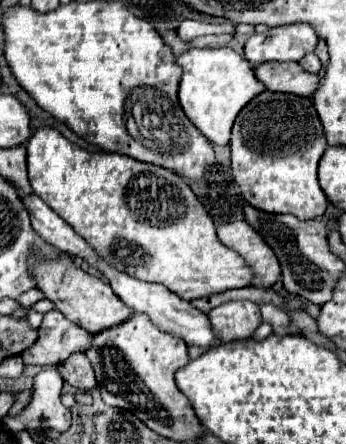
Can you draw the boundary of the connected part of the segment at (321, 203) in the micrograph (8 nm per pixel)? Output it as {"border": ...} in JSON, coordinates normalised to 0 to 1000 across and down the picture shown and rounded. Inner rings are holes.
{"border":[[[754,207],[737,216],[685,261],[668,302],[668,387],[697,441],[714,459],[777,482],[847,482],[864,495],[899,495],[939,482],[945,441],[916,410],[916,369],[945,333],[928,270],[893,221],[818,212],[818,207]]]}

